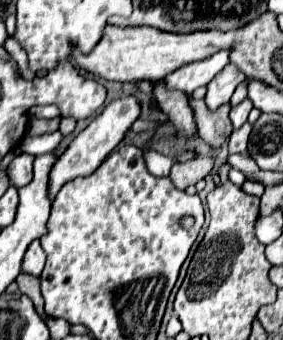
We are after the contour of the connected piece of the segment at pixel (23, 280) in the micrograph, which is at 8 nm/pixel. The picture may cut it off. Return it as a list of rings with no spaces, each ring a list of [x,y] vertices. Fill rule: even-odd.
[[[20,274],[20,276],[16,278],[16,282],[18,282],[18,290],[20,290],[22,294],[26,294],[26,296],[32,298],[38,316],[46,318],[46,314],[44,314],[44,300],[42,300],[42,294],[40,294],[40,280],[38,280],[38,278],[32,278],[32,276],[28,276],[28,274]]]

